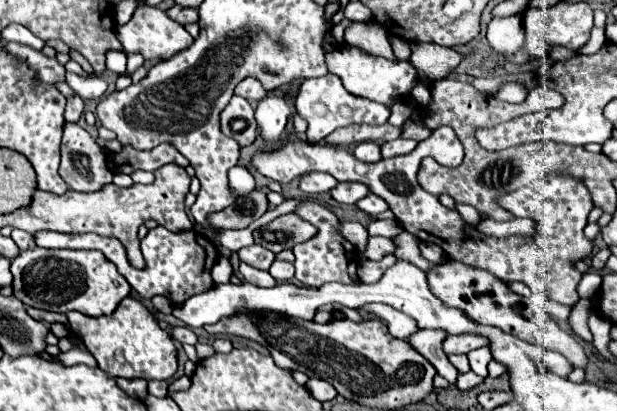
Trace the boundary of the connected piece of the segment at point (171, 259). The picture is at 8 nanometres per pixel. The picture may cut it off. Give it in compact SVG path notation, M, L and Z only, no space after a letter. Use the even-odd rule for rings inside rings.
M156 226L142 238L142 254L146 260L146 268L134 268L128 260L126 248L118 238L106 238L100 234L60 234L60 232L38 232L34 234L36 246L42 248L70 248L70 250L98 250L102 252L118 272L128 280L128 284L146 300L154 296L166 296L172 306L182 306L190 296L202 294L214 288L214 280L210 276L212 266L218 260L218 248L212 240L198 234L196 230L170 232L164 226Z

